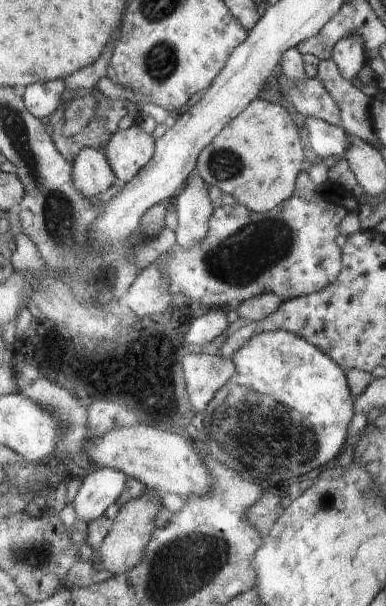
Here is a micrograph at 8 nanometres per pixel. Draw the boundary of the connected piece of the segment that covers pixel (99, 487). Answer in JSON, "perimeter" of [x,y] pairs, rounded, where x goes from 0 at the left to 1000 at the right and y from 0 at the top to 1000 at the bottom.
{"perimeter":[[[259,771],[212,792],[192,822],[194,858],[249,858],[282,835],[308,830],[332,785],[321,779]]]}

